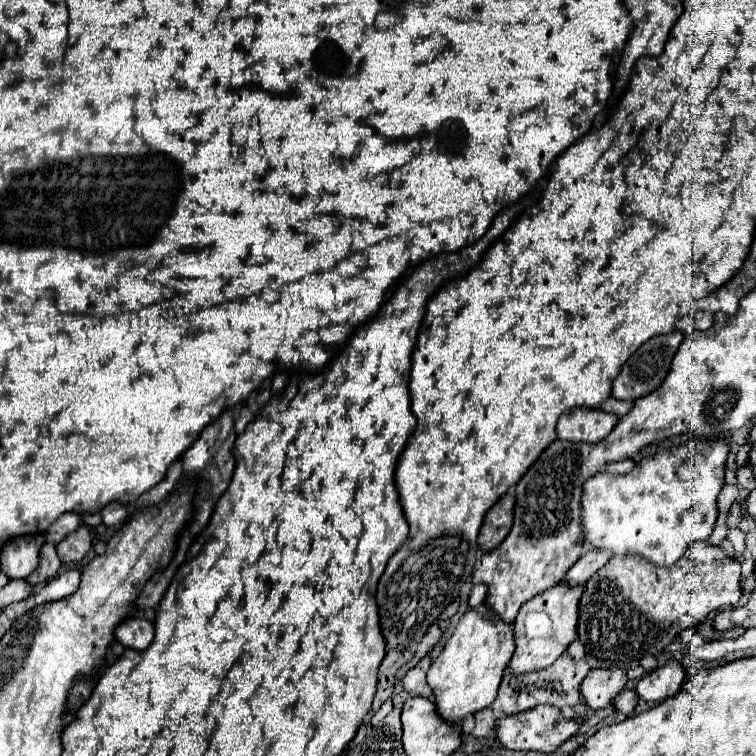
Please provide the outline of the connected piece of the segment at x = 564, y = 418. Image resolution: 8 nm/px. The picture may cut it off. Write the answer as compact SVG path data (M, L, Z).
M571 408L559 416L557 422L557 438L571 442L599 442L603 440L613 426L617 424L617 416L603 410L589 408Z

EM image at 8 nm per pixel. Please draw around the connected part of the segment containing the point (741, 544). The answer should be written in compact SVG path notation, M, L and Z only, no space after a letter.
M731 528L729 534L727 534L727 540L733 546L735 556L743 556L743 552L745 552L745 534L739 528Z

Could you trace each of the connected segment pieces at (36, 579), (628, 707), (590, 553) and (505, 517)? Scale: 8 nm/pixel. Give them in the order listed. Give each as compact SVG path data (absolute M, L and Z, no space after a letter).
M43 544L41 548L41 554L39 554L39 566L35 568L35 572L31 576L27 576L25 580L31 584L31 586L43 586L47 584L49 580L55 578L57 570L61 568L61 560L57 558L55 554L55 546L53 544Z
M623 690L615 700L613 700L613 706L617 708L617 712L621 714L629 714L639 702L639 696L635 690Z
M595 548L587 550L573 564L573 568L567 572L565 582L569 582L569 584L583 584L583 582L587 582L589 576L593 576L599 568L603 568L603 564L607 564L609 558L611 558L611 552L595 552Z
M505 494L485 514L483 526L479 530L479 548L483 552L495 550L503 542L503 538L509 534L513 524L513 506L515 506L513 494Z

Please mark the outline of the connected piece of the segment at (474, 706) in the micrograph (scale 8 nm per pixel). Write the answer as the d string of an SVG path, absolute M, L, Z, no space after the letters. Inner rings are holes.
M485 606L479 610L467 610L459 618L451 638L427 672L427 682L433 688L437 714L447 724L461 724L467 716L487 708L497 696L503 670L509 664L513 650L515 642L511 624L501 622Z

